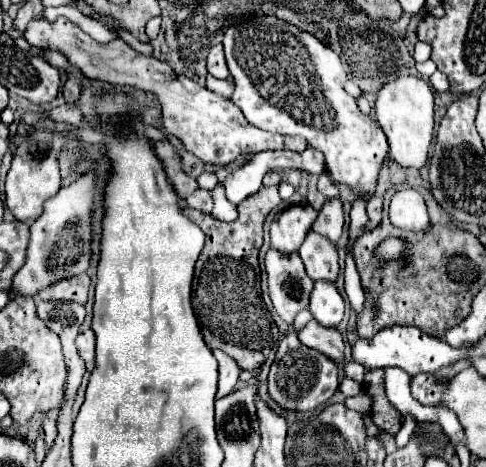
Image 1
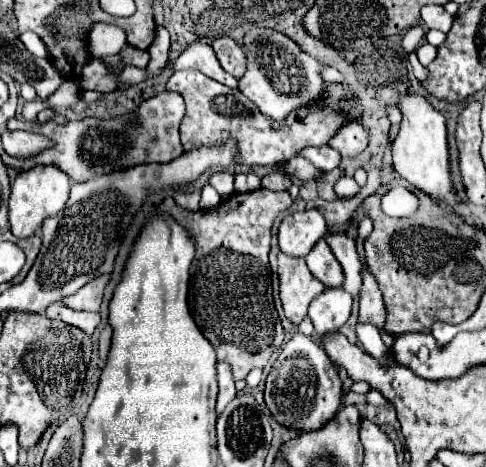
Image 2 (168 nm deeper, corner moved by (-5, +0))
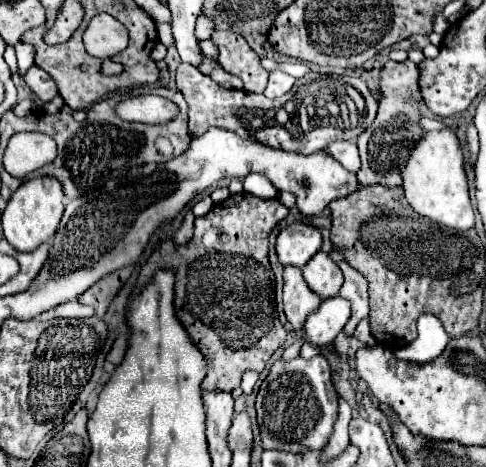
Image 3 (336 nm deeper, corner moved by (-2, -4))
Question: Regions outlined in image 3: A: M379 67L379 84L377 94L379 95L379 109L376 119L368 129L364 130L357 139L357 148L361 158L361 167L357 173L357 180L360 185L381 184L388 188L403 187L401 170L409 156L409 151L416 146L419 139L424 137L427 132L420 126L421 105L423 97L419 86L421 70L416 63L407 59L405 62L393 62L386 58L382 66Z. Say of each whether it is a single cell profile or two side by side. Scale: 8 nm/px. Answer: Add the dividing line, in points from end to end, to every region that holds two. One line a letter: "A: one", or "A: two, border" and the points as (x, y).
A: one

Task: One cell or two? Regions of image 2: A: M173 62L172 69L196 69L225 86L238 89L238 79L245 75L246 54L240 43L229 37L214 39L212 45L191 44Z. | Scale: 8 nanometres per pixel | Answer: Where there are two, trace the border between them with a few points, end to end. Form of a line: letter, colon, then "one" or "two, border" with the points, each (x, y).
A: two, border (212, 45), (218, 63), (237, 79)

